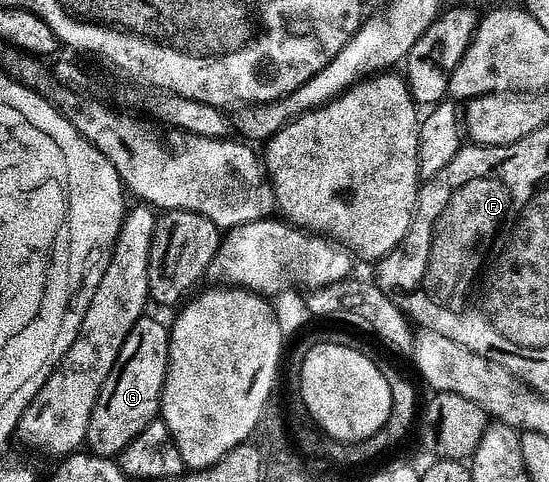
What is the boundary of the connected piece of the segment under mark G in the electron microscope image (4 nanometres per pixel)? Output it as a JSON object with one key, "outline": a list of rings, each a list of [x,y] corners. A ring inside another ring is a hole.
{"outline":[[[146,316],[140,318],[119,352],[119,360],[103,384],[101,394],[91,416],[87,446],[98,458],[116,459],[147,428],[158,421],[161,413],[161,397],[165,381],[169,375],[169,339],[171,330],[157,318]]]}

